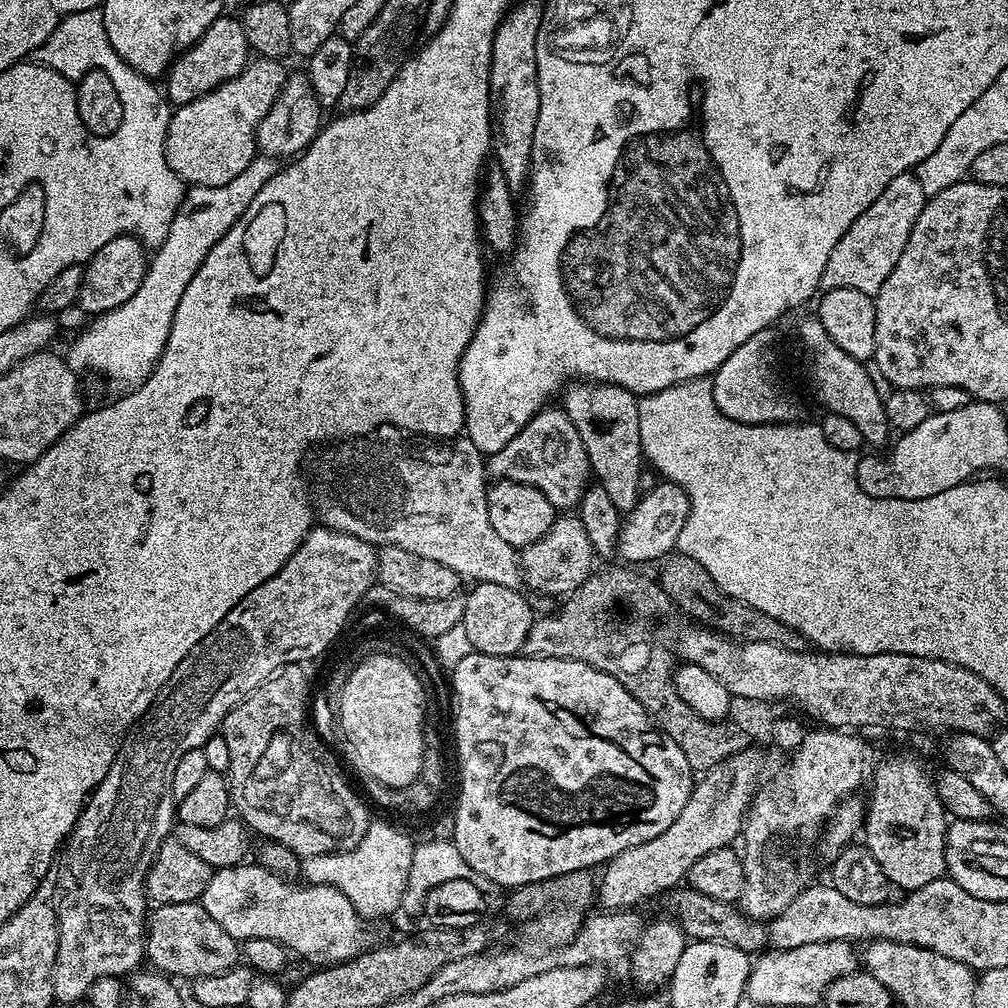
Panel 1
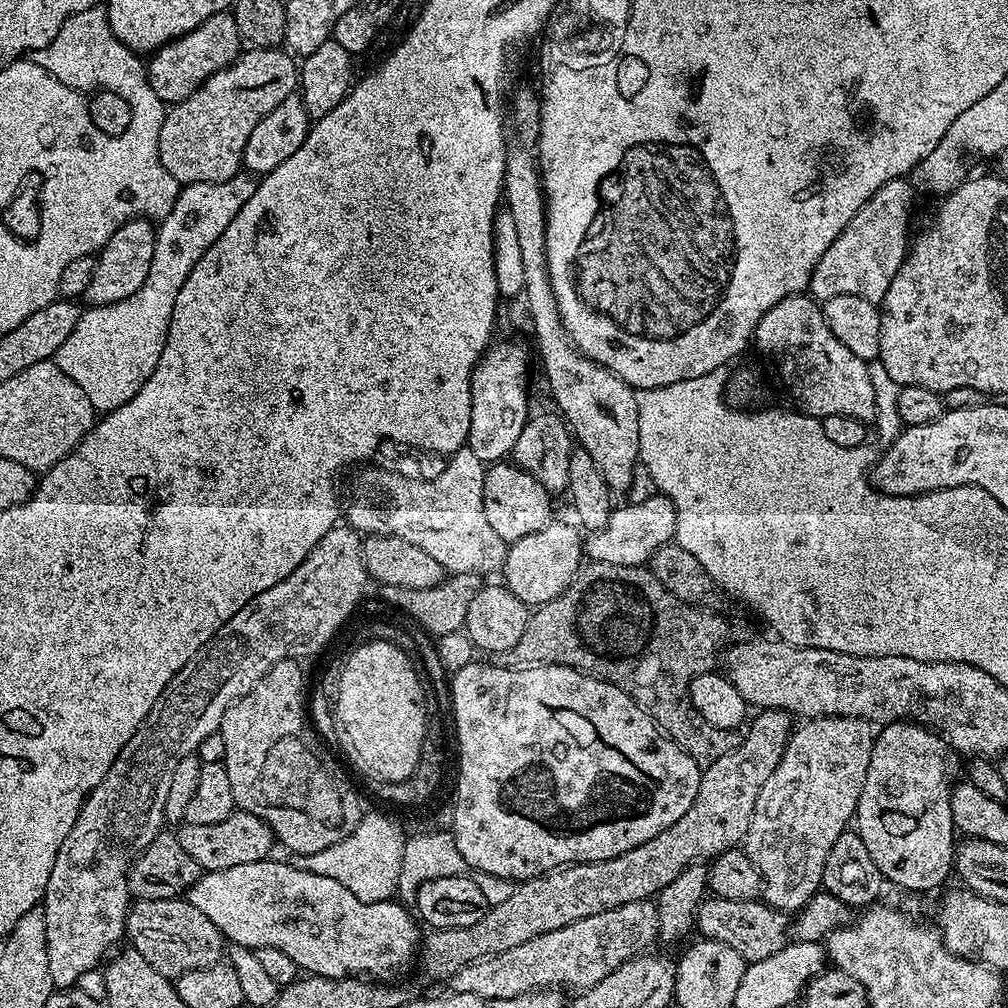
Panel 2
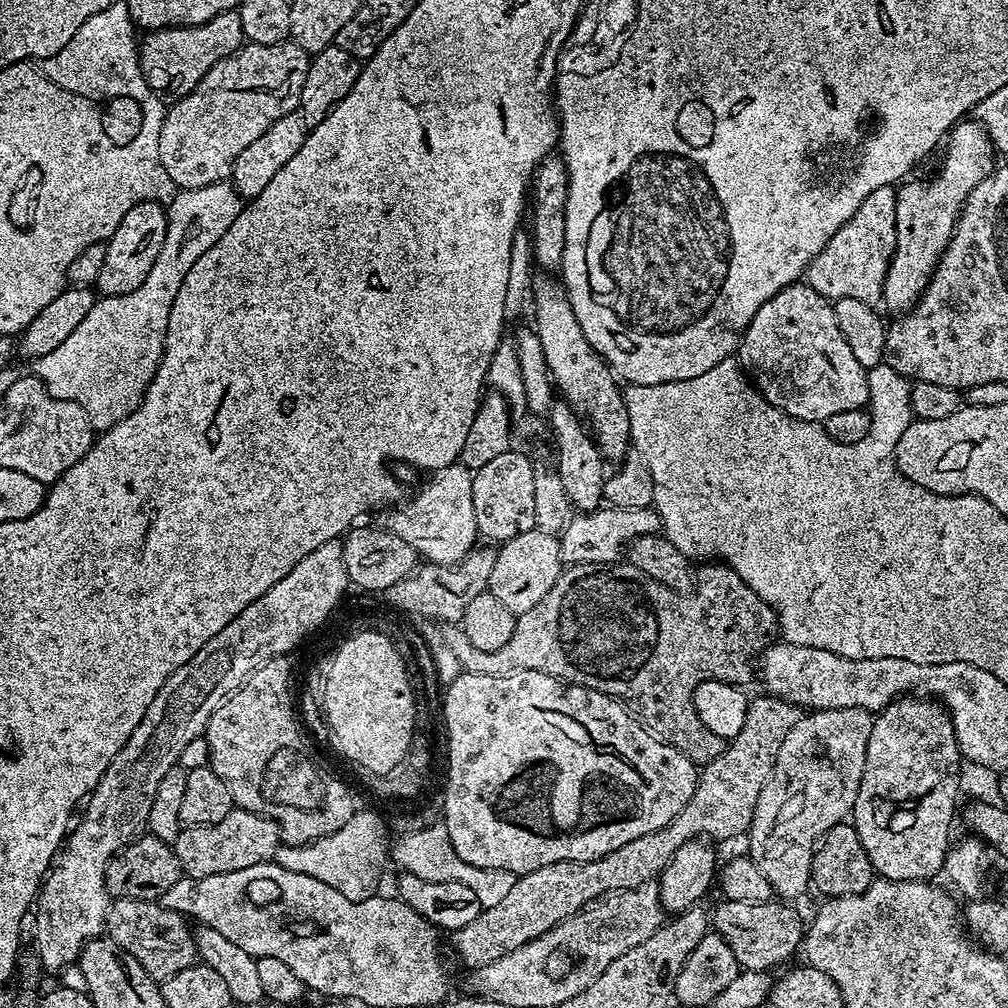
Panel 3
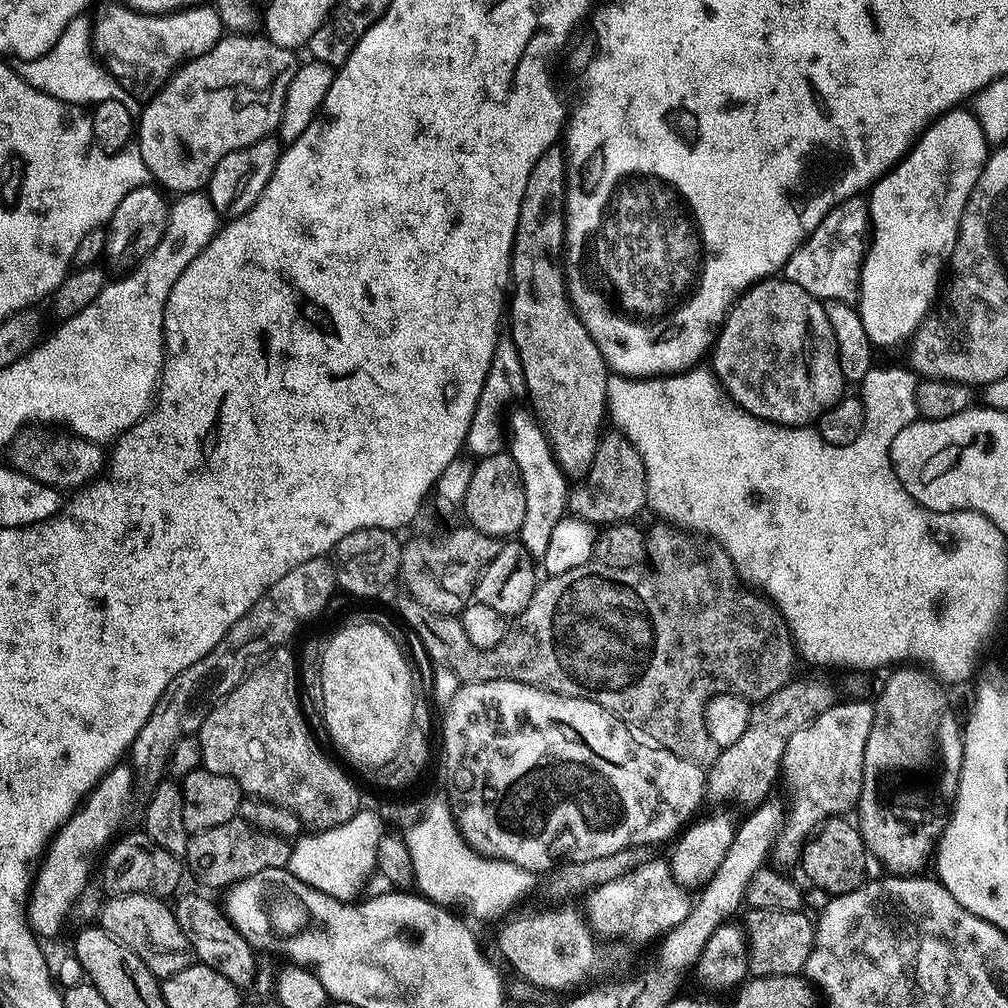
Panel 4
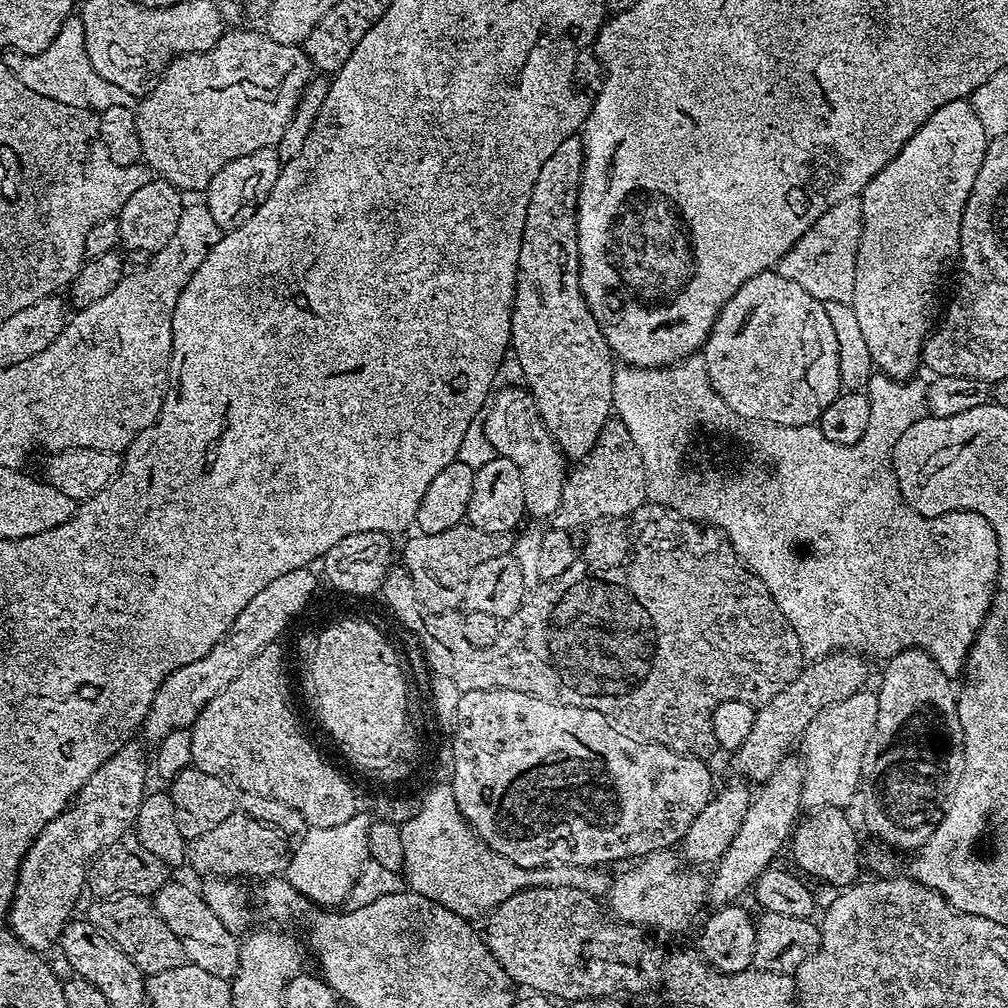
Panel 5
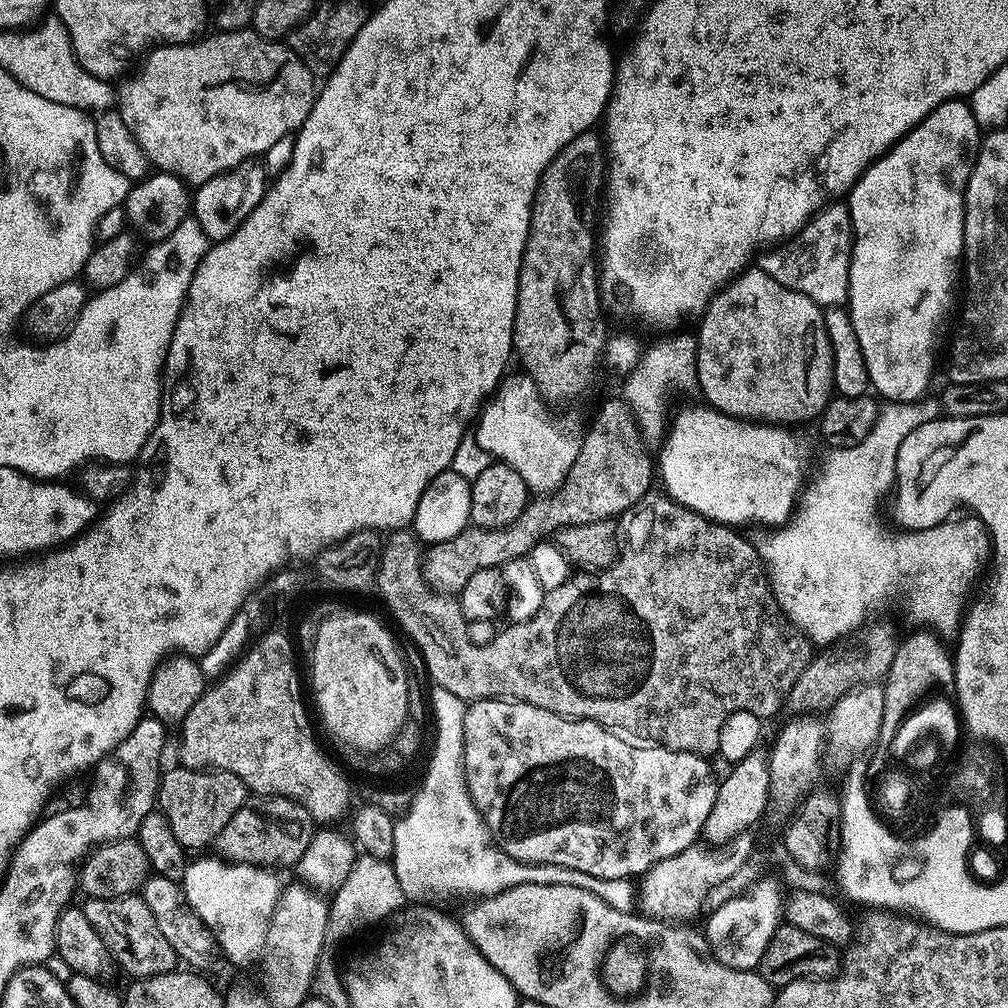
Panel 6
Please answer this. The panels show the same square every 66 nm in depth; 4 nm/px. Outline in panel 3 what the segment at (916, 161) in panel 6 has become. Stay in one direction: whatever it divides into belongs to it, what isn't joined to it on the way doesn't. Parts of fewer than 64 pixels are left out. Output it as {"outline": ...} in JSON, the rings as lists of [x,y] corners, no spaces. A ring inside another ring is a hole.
{"outline":[[[965,118],[949,130],[946,139],[942,144],[942,153],[944,157],[940,160],[940,169],[936,176],[929,180],[912,180],[901,183],[896,191],[896,249],[892,254],[892,261],[888,264],[886,276],[884,278],[884,293],[882,295],[882,304],[892,311],[892,314],[903,314],[920,299],[924,288],[929,280],[932,279],[932,271],[936,268],[940,255],[944,253],[944,248],[952,236],[953,229],[956,228],[956,219],[960,216],[960,209],[964,207],[964,202],[970,190],[982,182],[994,171],[992,156],[994,149],[992,140],[985,134],[973,119]]]}

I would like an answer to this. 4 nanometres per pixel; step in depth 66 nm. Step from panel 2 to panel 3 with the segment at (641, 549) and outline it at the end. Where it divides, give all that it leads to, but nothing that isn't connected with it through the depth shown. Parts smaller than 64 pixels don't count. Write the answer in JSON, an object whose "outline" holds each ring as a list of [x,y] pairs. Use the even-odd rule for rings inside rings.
{"outline":[[[601,506],[595,512],[576,514],[565,524],[559,537],[560,554],[565,565],[614,564],[625,555],[633,540],[643,536],[655,536],[661,531],[660,516],[655,507],[613,508]]]}

